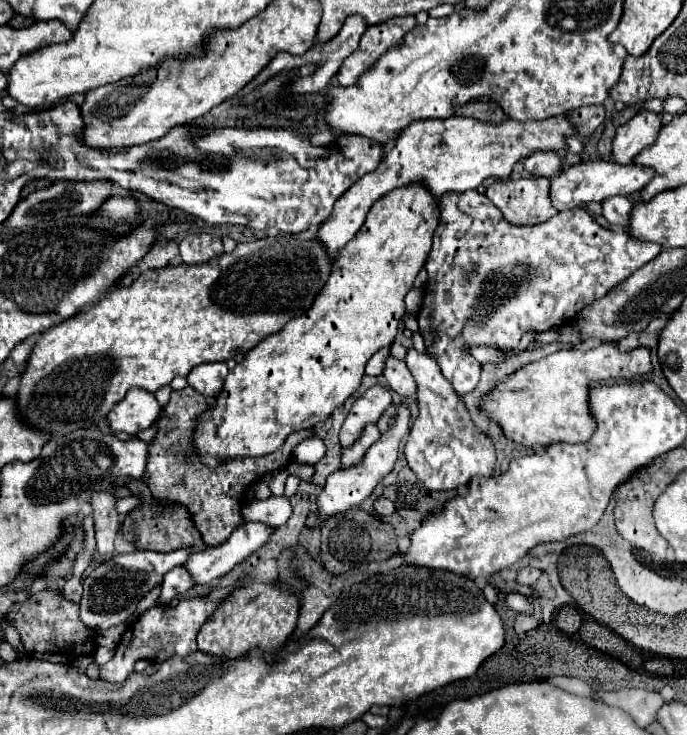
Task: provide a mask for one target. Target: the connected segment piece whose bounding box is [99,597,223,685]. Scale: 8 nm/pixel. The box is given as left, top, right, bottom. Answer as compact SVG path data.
M193 597L193 599L179 601L177 607L167 607L167 605L151 607L135 623L131 623L127 627L127 631L123 633L123 637L121 637L117 649L115 649L115 657L101 667L99 677L103 681L107 681L107 683L117 683L119 685L133 673L133 665L139 659L145 659L145 661L167 661L167 657L197 653L195 637L197 637L199 629L203 627L203 623L211 617L211 613L215 613L215 609L221 603L223 603L221 599Z

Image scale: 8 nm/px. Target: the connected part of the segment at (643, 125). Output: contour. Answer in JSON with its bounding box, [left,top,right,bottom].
[611,113,661,165]

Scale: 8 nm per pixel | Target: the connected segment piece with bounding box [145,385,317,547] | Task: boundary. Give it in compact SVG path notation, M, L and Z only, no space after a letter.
M189 385L185 389L173 391L171 401L167 407L163 407L159 417L159 431L155 439L149 443L149 461L147 461L147 487L153 495L153 499L171 501L177 505L187 507L191 513L191 519L207 547L217 547L229 539L229 535L239 527L245 525L245 519L241 515L243 505L247 503L245 489L257 481L257 477L265 477L267 473L275 469L287 467L291 453L299 441L307 437L317 437L315 429L301 429L291 433L285 443L267 457L233 457L231 461L219 461L215 469L209 469L203 465L201 457L195 453L193 447L193 433L199 425L201 415L209 409L209 403L203 395L199 395Z

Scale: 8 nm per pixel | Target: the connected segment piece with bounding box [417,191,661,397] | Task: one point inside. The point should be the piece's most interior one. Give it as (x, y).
(489, 282)

